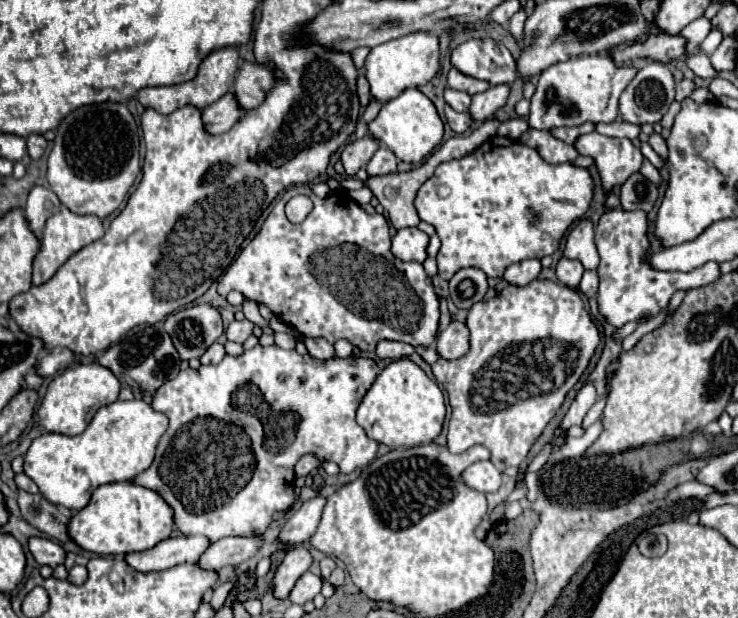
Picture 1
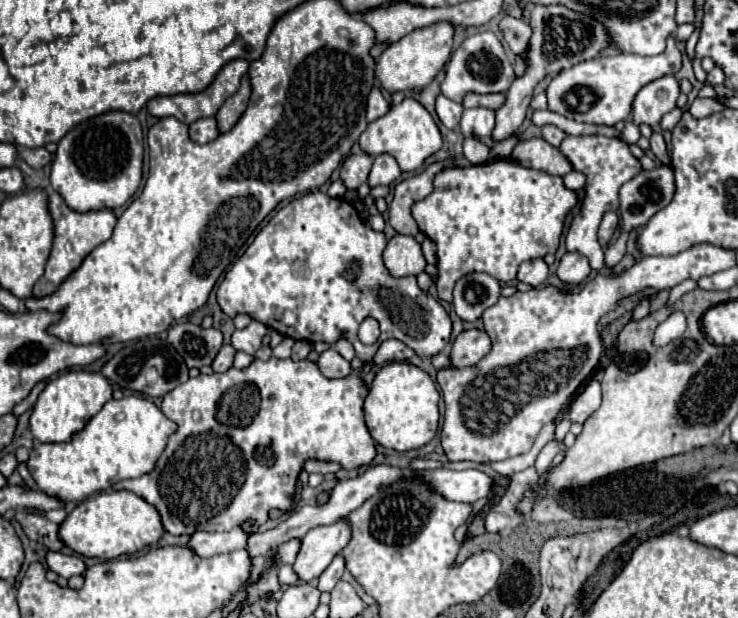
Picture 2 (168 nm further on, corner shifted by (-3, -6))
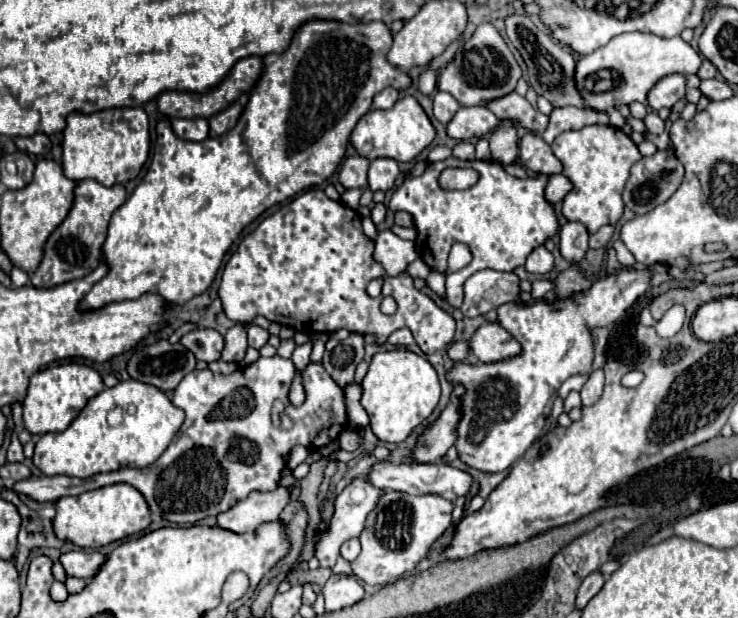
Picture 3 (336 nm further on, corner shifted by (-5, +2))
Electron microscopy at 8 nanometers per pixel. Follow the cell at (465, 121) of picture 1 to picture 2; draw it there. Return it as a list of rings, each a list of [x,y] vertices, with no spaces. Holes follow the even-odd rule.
[[[466,137],[464,139],[464,157],[472,163],[472,165],[480,165],[488,161],[488,147],[484,143],[480,143],[474,137]]]

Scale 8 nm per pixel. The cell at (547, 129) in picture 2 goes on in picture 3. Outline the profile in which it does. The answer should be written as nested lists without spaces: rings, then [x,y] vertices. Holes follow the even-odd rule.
[[[516,91],[506,93],[502,97],[490,99],[484,103],[498,119],[512,119],[518,121],[522,127],[542,135],[548,127],[548,117],[534,109],[524,97],[520,97]]]

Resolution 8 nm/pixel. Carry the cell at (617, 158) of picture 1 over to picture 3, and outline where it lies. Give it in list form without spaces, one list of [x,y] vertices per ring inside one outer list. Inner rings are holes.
[[[590,125],[580,131],[560,133],[552,143],[552,151],[564,165],[562,173],[574,185],[562,201],[564,217],[586,225],[590,235],[606,223],[616,223],[624,211],[622,189],[628,181],[630,167],[642,159],[634,141],[612,125]]]

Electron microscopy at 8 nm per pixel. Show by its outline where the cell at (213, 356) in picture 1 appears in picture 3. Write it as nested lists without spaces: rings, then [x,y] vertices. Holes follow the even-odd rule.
[[[236,323],[234,327],[228,329],[226,337],[224,337],[226,345],[222,351],[222,361],[234,361],[240,363],[244,359],[244,353],[248,349],[248,341],[246,341],[246,325]]]

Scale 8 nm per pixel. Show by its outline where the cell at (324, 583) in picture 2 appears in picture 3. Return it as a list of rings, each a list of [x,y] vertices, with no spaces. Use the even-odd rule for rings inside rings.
[[[348,539],[340,549],[340,555],[348,561],[354,561],[358,557],[358,553],[360,553],[360,541],[358,539]]]

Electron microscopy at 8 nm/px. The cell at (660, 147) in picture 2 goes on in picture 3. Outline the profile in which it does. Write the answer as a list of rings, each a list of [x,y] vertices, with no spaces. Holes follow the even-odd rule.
[[[650,111],[650,113],[646,115],[644,123],[646,123],[646,129],[648,129],[650,133],[662,133],[662,131],[664,131],[664,121],[662,121],[662,119],[658,117],[658,113],[654,113],[654,111]]]

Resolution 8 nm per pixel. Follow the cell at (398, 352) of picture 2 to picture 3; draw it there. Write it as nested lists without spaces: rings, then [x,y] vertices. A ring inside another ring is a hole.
[[[398,329],[388,337],[388,343],[392,343],[394,347],[410,347],[414,343],[414,337],[410,329]]]

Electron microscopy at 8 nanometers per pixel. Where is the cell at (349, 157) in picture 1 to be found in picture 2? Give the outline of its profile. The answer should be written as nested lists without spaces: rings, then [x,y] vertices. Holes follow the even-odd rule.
[[[366,153],[350,155],[350,157],[342,163],[342,169],[340,169],[340,179],[344,181],[344,185],[346,185],[348,189],[358,189],[358,187],[368,179],[372,161],[374,161],[374,159],[372,159],[370,155],[366,155]]]

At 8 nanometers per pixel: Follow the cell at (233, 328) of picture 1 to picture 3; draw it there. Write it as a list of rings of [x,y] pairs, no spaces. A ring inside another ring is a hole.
[[[248,325],[248,345],[254,349],[260,349],[262,345],[266,345],[270,333],[258,325]]]

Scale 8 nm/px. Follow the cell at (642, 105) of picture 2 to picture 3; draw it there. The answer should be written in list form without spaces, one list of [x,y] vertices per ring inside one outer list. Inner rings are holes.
[[[668,75],[668,77],[662,77],[650,89],[650,93],[648,93],[648,105],[654,111],[660,111],[662,107],[672,107],[684,95],[686,95],[686,79],[682,75]]]

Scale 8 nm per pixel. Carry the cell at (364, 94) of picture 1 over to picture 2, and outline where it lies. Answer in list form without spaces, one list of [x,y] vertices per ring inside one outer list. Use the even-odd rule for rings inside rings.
[[[374,87],[370,97],[368,97],[368,109],[366,109],[368,121],[374,121],[374,119],[386,115],[388,111],[390,111],[390,101],[380,93],[378,87]]]

